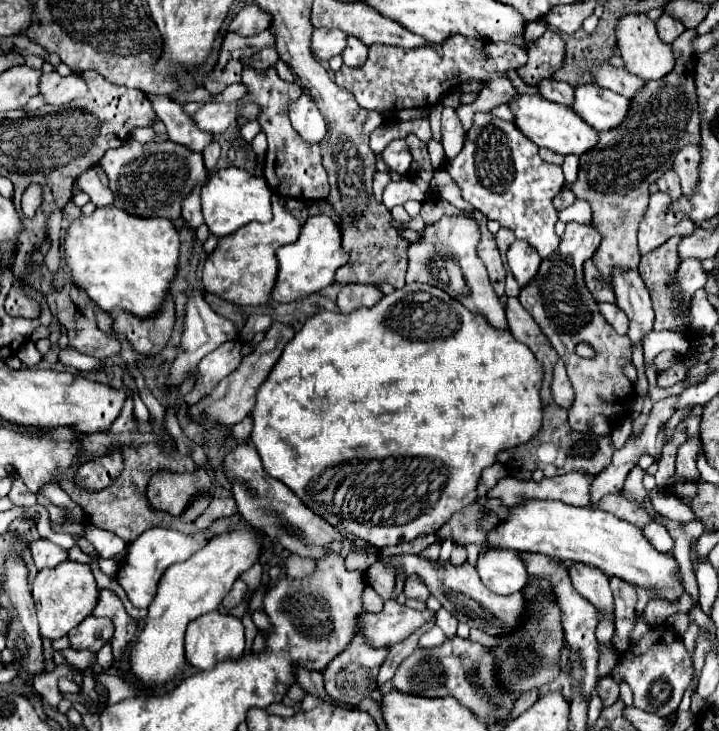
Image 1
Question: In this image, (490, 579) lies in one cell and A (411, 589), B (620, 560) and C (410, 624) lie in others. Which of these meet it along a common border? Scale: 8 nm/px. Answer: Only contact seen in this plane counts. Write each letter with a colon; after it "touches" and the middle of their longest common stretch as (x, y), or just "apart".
A: apart
B: touches (506, 547)
C: apart

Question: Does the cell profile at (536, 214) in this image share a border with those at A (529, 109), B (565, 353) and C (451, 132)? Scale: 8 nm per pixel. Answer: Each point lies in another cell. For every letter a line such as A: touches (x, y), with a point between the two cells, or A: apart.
A: touches (524, 135)
B: touches (555, 252)
C: touches (464, 142)

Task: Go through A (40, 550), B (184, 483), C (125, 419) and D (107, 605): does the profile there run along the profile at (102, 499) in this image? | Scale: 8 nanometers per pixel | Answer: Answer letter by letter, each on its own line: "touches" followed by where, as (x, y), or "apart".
A: apart
B: touches (160, 509)
C: touches (123, 433)
D: apart

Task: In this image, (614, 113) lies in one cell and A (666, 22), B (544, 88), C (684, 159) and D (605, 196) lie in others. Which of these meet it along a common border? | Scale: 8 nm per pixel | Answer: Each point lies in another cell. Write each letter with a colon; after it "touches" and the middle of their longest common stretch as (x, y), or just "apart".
A: apart
B: touches (573, 96)
C: apart
D: touches (621, 120)

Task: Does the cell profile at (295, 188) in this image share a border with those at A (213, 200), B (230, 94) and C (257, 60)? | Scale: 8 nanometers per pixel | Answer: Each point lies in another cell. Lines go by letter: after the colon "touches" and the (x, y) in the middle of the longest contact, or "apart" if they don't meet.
A: touches (268, 184)
B: touches (246, 88)
C: touches (258, 67)

